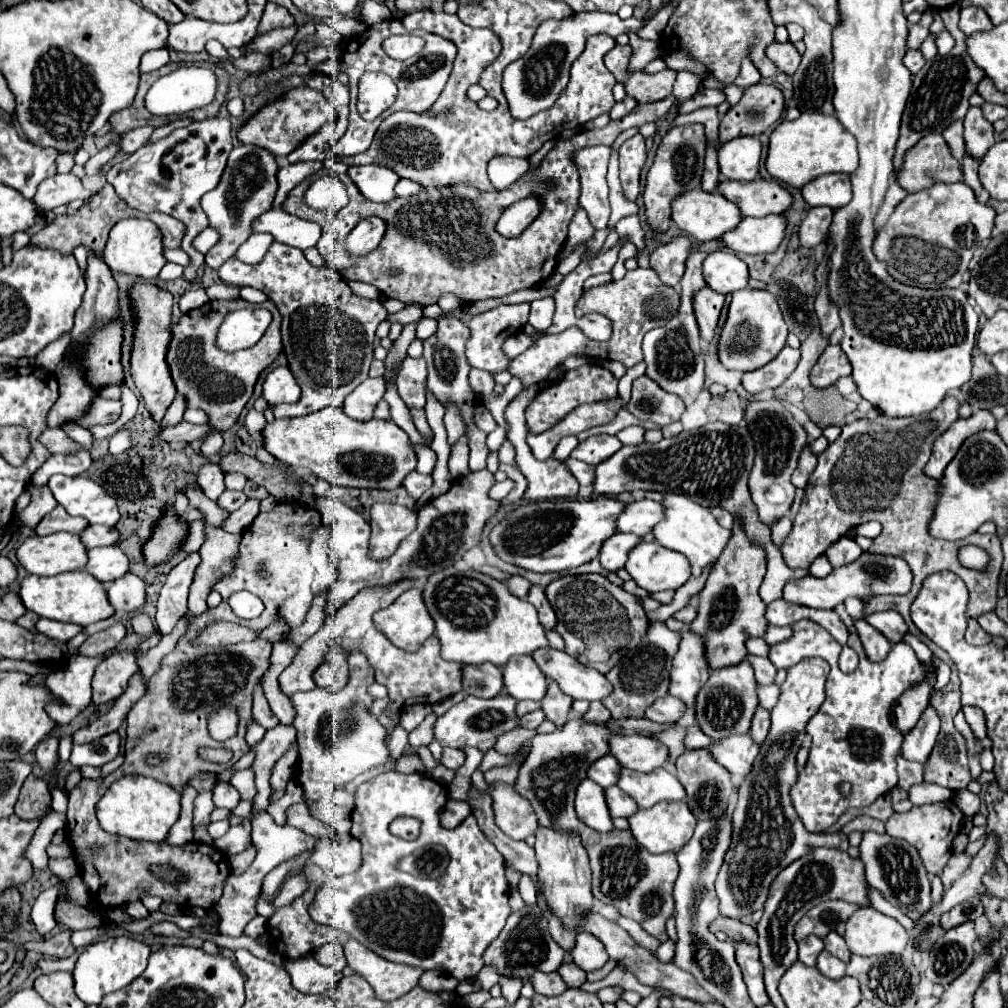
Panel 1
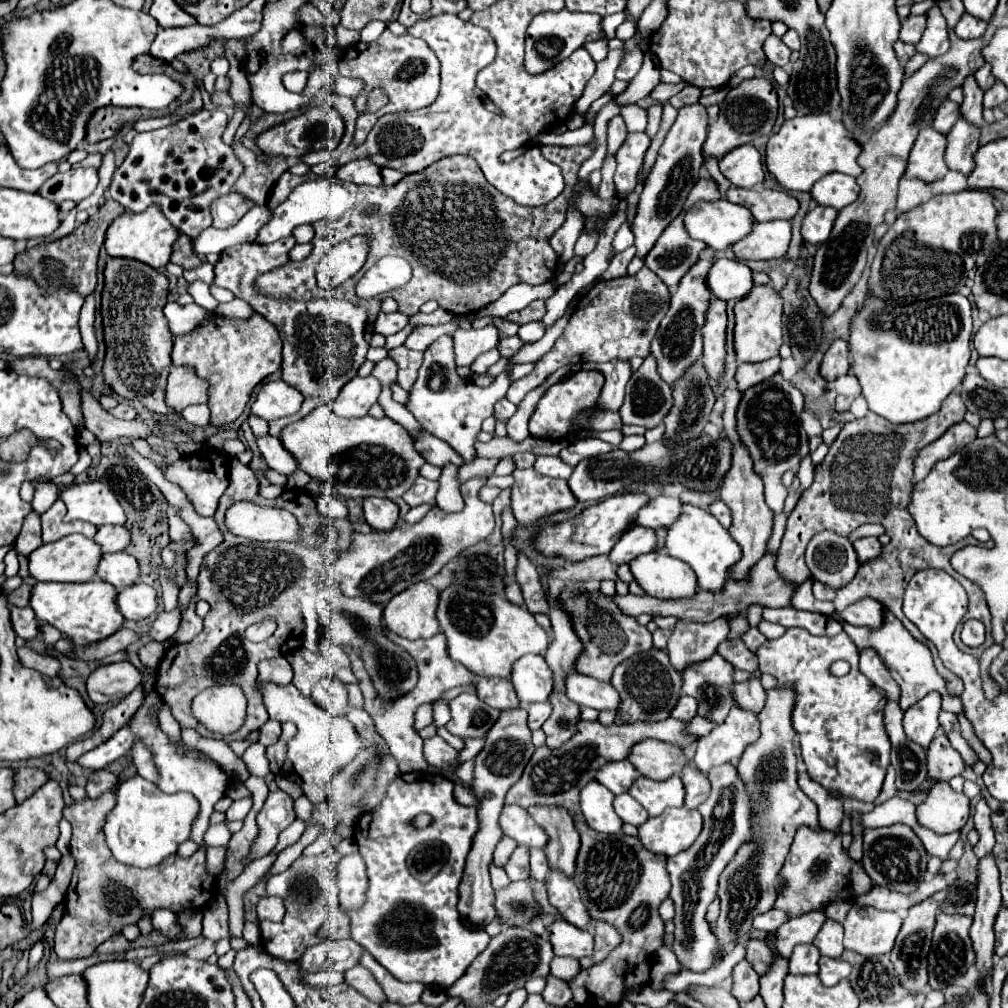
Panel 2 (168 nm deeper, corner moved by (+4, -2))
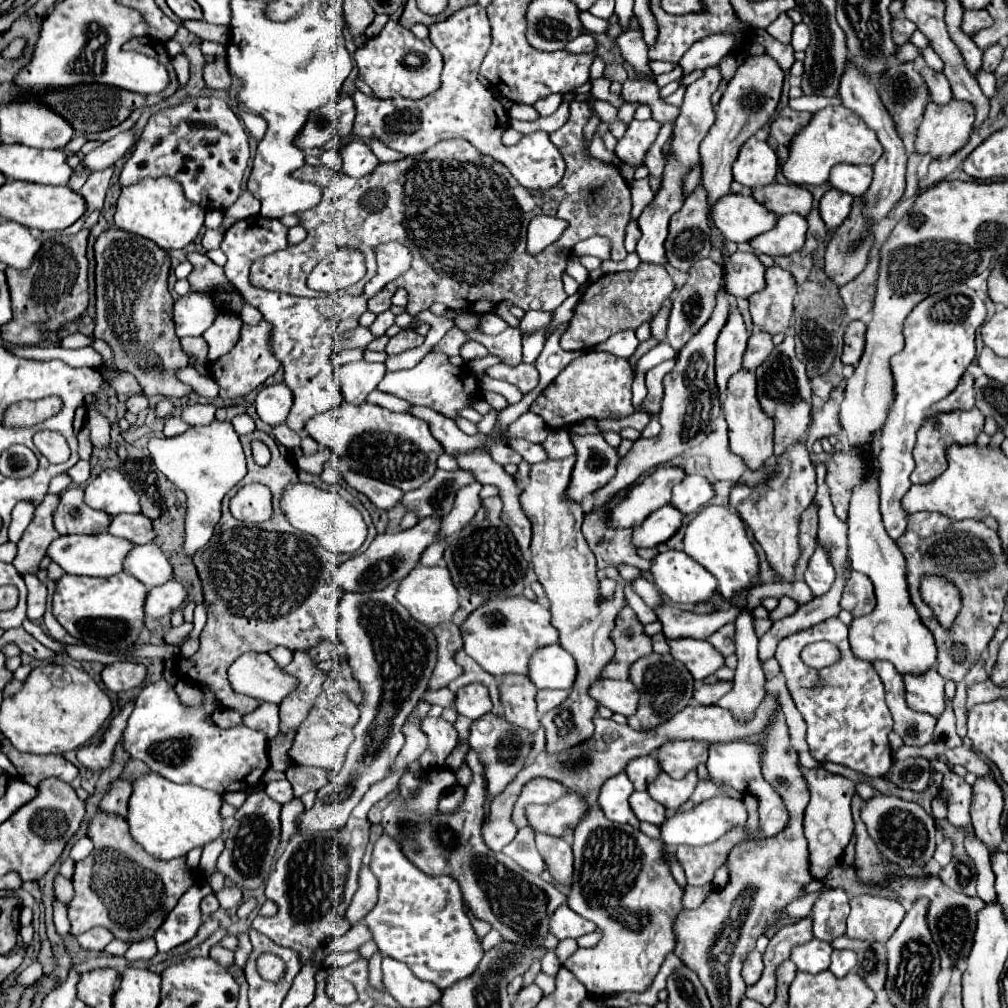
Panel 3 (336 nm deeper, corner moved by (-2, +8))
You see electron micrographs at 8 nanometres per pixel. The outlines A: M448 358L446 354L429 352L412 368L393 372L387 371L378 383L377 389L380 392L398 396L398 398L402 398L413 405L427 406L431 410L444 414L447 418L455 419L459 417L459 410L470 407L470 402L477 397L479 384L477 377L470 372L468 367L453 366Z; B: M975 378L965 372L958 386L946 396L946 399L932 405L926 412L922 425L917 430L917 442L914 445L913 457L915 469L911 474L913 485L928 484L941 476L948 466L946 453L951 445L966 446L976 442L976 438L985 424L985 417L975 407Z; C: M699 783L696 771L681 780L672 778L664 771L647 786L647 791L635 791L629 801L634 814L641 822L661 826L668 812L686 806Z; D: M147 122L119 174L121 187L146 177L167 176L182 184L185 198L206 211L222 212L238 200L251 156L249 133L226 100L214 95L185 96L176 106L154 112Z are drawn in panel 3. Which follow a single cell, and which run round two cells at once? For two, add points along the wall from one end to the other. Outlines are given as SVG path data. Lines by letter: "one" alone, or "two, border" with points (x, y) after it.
A: one
B: two, border (975, 407), (950, 411), (926, 415)
C: two, border (647, 790), (647, 793), (668, 811)
D: one

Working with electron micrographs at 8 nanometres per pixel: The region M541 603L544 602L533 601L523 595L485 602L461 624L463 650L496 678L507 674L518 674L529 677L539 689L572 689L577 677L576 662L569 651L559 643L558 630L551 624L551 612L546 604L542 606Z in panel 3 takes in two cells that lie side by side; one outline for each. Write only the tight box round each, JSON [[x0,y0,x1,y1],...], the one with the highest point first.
[[461,595,559,678],[529,643,577,689]]

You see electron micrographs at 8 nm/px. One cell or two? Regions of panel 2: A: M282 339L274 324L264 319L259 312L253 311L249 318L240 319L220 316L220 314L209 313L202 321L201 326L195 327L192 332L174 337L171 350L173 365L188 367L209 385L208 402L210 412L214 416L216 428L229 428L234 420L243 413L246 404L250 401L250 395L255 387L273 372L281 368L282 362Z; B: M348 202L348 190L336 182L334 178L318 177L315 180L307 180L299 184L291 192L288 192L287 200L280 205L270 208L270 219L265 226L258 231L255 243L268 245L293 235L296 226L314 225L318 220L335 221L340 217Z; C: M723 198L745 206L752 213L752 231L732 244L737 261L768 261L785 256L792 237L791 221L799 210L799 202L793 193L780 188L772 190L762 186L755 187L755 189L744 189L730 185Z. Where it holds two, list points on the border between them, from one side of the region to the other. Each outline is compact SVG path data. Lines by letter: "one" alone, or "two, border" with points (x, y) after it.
A: one
B: one
C: two, border (753, 221), (768, 221), (778, 218), (790, 221)

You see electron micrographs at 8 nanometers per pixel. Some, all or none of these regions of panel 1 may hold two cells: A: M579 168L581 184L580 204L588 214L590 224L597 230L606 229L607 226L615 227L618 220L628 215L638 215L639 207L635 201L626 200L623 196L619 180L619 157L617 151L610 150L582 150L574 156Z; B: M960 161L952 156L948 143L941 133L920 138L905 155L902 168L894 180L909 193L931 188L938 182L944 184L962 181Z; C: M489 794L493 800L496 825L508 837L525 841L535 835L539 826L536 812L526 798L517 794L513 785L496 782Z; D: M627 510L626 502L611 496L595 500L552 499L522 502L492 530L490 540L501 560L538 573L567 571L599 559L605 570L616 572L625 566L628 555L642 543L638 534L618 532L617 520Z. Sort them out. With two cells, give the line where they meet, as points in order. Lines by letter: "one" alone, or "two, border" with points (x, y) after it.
A: two, border (611, 155), (605, 173), (610, 209), (609, 225)
B: one
C: one
D: two, border (617, 532), (601, 546), (599, 558)

